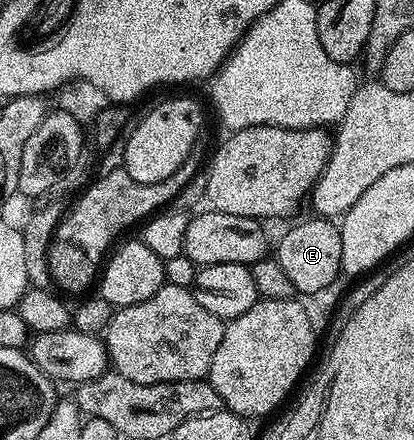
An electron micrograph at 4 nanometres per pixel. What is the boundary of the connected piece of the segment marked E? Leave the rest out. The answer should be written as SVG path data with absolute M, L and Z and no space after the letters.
M329 217L312 218L295 224L275 243L275 258L279 265L283 265L283 273L287 273L291 285L295 285L295 289L302 296L317 295L320 291L327 290L336 281L337 275L342 274L343 237L340 226Z

